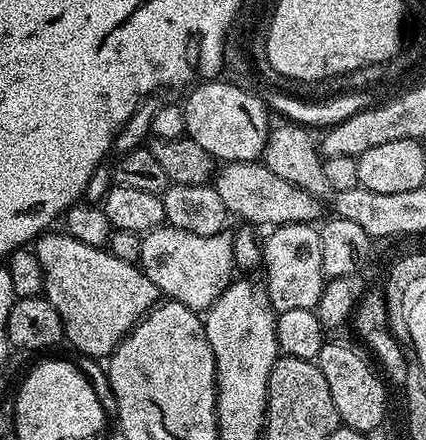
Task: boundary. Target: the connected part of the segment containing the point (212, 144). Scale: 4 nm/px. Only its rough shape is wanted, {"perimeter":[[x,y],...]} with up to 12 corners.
{"perimeter":[[227,80],[184,101],[186,134],[219,163],[259,161],[267,103]]}

